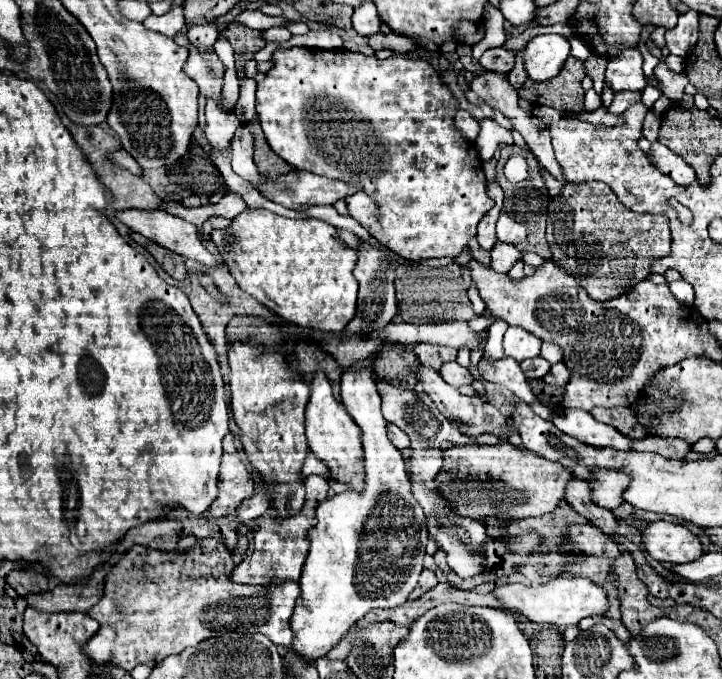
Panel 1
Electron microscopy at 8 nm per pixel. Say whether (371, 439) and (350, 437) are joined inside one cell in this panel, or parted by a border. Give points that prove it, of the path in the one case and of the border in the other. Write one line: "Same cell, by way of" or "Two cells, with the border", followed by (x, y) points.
Two cells, with the border (342, 402), (352, 420), (360, 427), (363, 448), (363, 488), (359, 491), (353, 486), (347, 485)

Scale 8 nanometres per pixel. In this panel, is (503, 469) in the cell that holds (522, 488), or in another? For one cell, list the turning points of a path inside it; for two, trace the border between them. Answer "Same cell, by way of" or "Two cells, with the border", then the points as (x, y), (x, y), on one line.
Same cell, by way of (515, 474)

